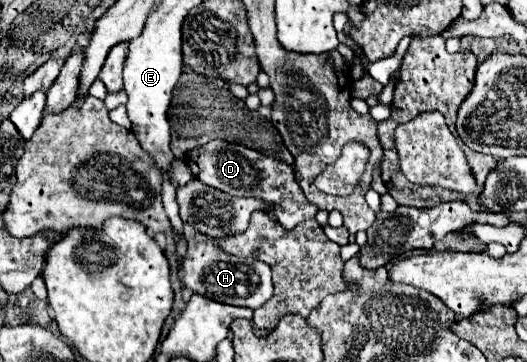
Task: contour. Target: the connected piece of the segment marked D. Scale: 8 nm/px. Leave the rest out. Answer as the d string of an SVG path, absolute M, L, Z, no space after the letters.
M211 140L199 148L189 150L185 154L185 162L203 184L219 188L231 196L253 196L263 200L269 206L269 214L275 216L275 220L279 220L285 230L293 230L297 224L315 218L319 210L313 204L307 204L307 198L303 196L303 190L299 188L291 166L253 152L247 146L225 140Z

